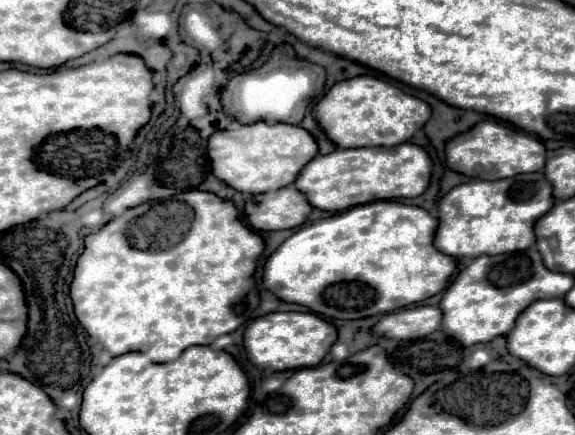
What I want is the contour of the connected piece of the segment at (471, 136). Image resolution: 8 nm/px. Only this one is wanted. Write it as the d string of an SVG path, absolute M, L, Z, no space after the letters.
M479 121L471 129L451 137L445 143L445 163L451 171L465 177L503 179L519 173L541 171L545 165L545 147L537 137L519 129L507 127L497 121Z

